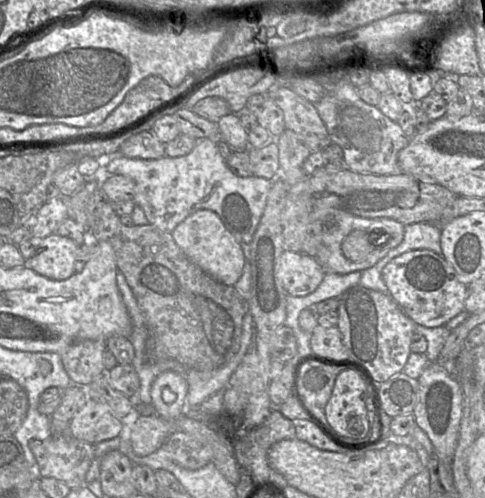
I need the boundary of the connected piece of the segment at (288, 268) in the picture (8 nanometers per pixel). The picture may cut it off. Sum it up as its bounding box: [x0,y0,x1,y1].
[275,250,325,296]

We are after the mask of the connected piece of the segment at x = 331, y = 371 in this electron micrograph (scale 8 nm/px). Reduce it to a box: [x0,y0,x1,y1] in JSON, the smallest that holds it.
[298,362,342,427]

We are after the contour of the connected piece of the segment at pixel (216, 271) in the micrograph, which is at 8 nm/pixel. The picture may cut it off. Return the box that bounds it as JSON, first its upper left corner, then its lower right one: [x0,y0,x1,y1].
[172,210,245,286]

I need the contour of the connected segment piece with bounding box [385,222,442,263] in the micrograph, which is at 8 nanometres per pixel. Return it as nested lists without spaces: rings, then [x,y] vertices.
[[[429,222],[405,225],[402,242],[385,256],[387,257],[387,263],[400,254],[415,249],[429,249],[437,254],[441,254],[440,228]]]

